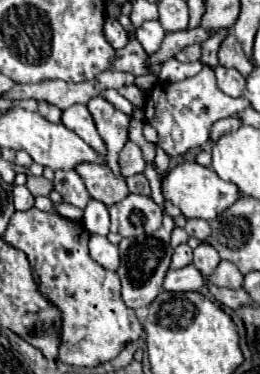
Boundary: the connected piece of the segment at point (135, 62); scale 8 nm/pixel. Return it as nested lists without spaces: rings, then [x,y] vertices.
[[[132,38],[126,44],[126,48],[116,50],[116,56],[112,58],[112,70],[124,70],[124,72],[134,72],[134,74],[148,74],[146,58],[148,58],[148,54],[144,52],[144,48],[138,44],[136,38]]]

